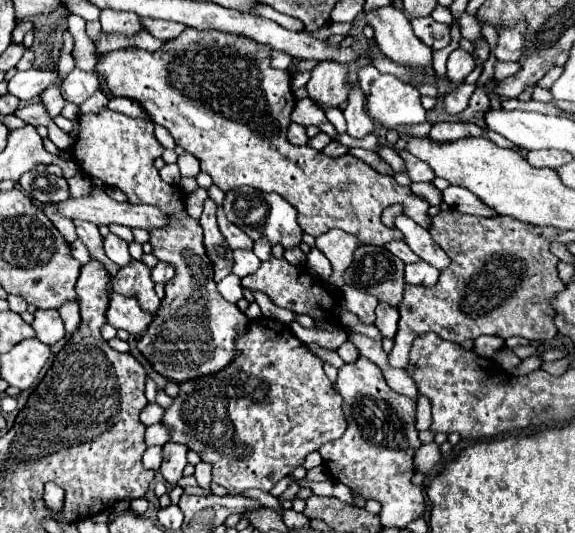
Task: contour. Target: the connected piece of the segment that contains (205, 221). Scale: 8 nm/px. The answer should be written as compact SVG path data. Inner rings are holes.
M208 198L204 202L204 212L200 218L200 226L204 230L204 248L206 254L210 258L210 262L214 264L214 280L220 282L224 276L228 276L232 272L232 248L226 244L222 232L218 230L216 224L216 204L212 198Z

